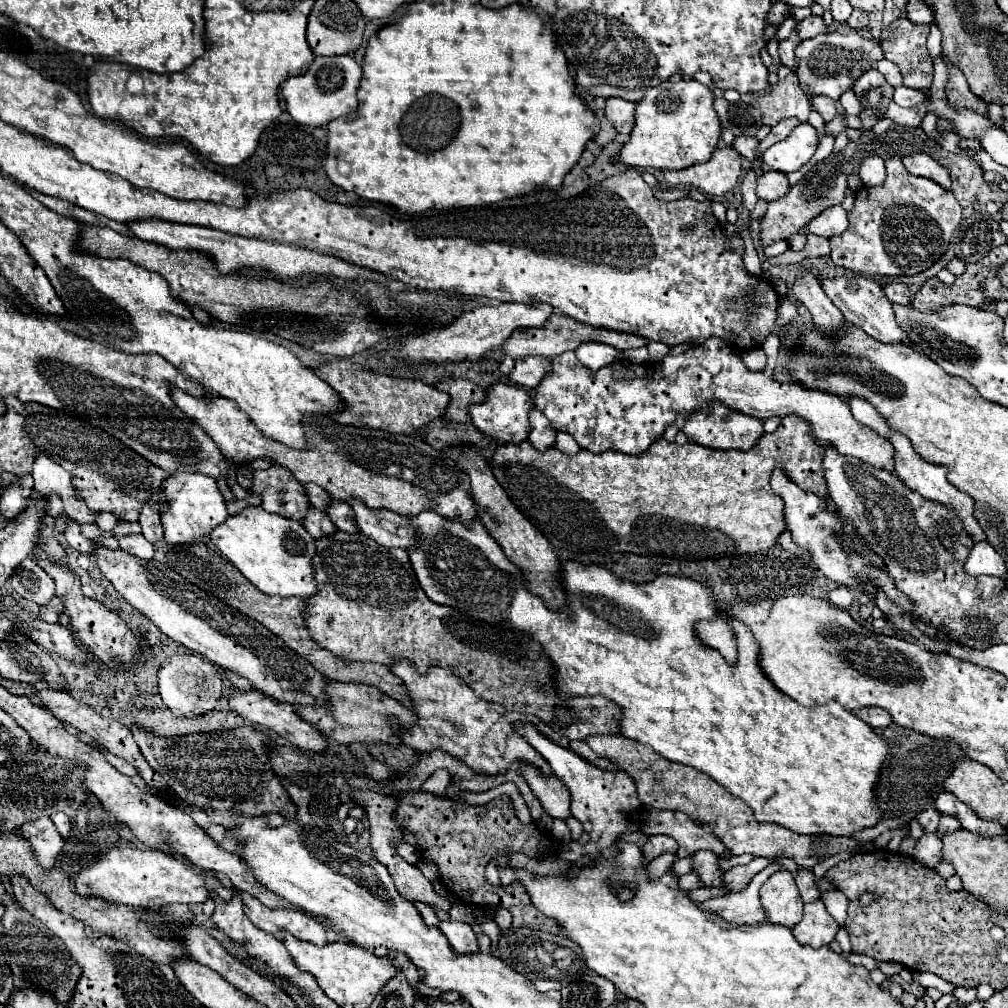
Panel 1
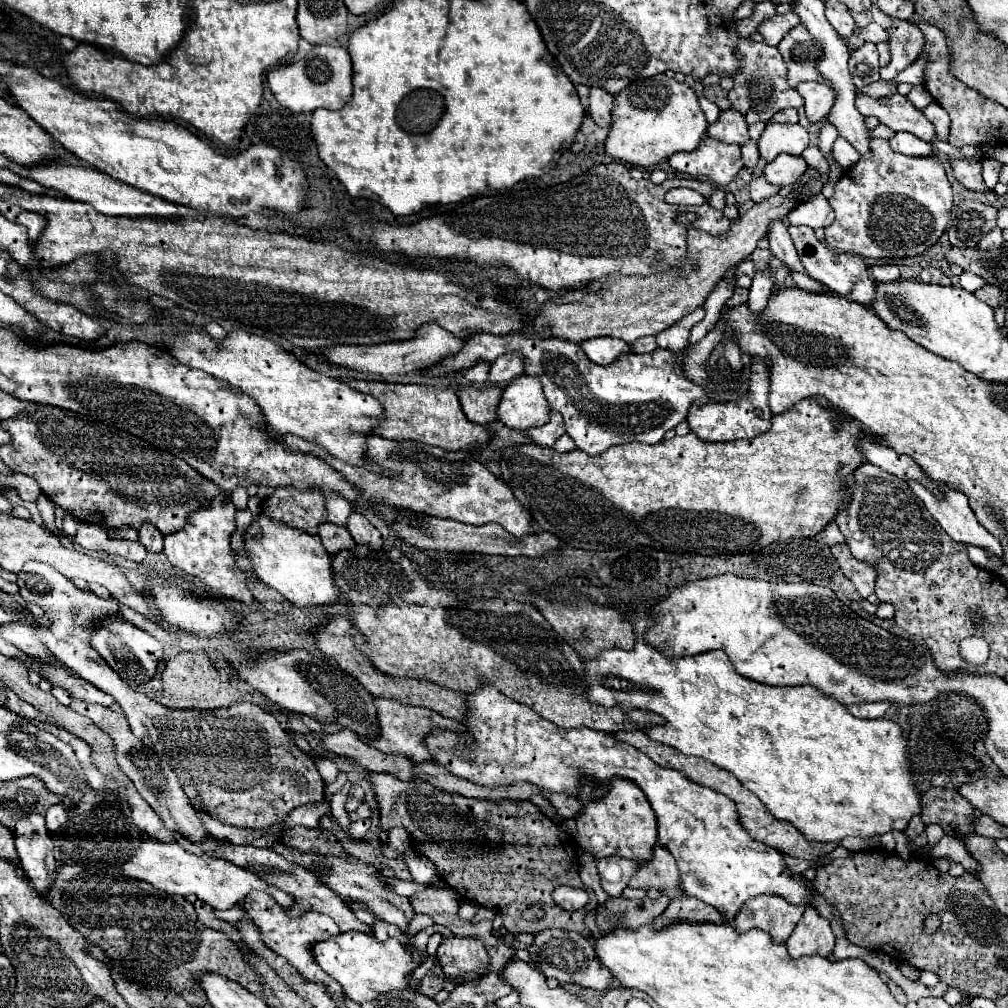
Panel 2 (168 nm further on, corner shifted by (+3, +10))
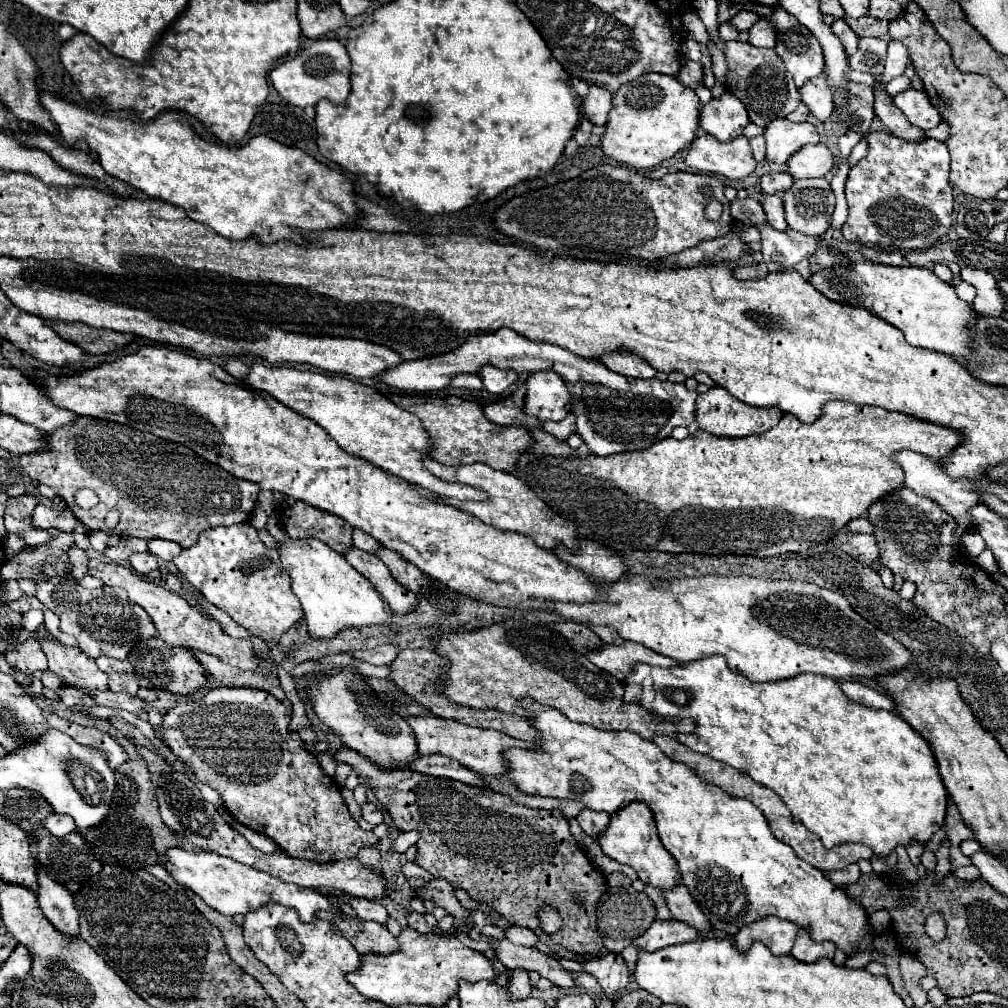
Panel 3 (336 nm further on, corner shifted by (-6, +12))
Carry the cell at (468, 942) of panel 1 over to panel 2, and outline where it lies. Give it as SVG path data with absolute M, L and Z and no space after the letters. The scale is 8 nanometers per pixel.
M453 937L443 939L443 943L437 949L439 965L445 973L445 979L453 985L463 983L461 977L475 975L475 979L489 973L489 955L485 947L471 937Z

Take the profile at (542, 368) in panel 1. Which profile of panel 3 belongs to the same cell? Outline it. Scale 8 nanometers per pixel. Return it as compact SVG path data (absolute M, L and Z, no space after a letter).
M492 365L482 367L482 371L478 375L484 381L484 389L494 395L502 395L518 379L518 373L514 369L498 369Z

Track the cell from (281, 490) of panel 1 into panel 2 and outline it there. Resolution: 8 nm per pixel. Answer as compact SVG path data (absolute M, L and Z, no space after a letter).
M277 487L275 495L265 501L263 513L273 521L283 521L285 525L303 529L309 535L317 535L319 525L323 521L329 521L325 497L315 489L299 493L293 487Z

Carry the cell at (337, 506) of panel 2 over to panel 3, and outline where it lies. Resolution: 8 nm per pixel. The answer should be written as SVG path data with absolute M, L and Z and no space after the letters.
M354 529L352 533L352 543L356 547L360 547L362 551L368 551L368 553L374 553L376 551L376 539L370 537L368 533L364 533L362 529Z

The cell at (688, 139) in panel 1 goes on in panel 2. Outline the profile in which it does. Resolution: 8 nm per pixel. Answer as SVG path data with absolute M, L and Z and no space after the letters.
M655 75L627 85L615 95L611 131L605 141L605 153L631 167L653 167L673 153L693 151L707 133L707 121L697 95L685 83L669 75Z

